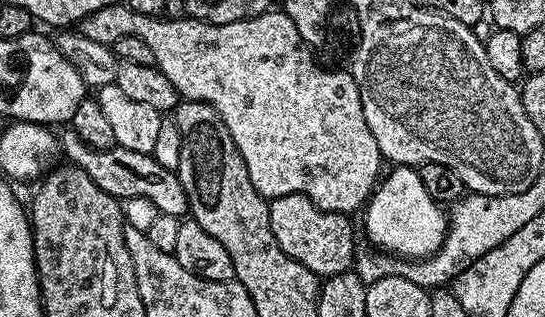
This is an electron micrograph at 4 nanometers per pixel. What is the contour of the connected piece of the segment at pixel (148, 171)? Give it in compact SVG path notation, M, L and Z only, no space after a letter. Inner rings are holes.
M65 130L59 136L59 148L66 156L64 159L82 168L87 174L91 174L91 182L99 186L99 190L107 190L107 194L117 197L118 200L127 198L147 198L155 202L158 213L163 216L184 217L189 211L187 194L179 182L176 172L167 170L167 166L159 166L151 154L135 154L135 150L118 148L116 146L108 150L95 150L88 148L73 131Z

